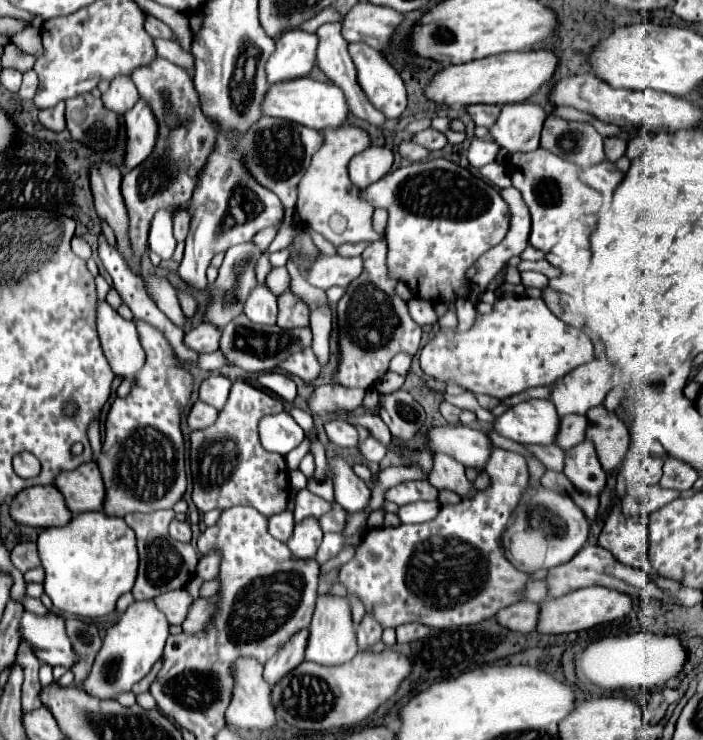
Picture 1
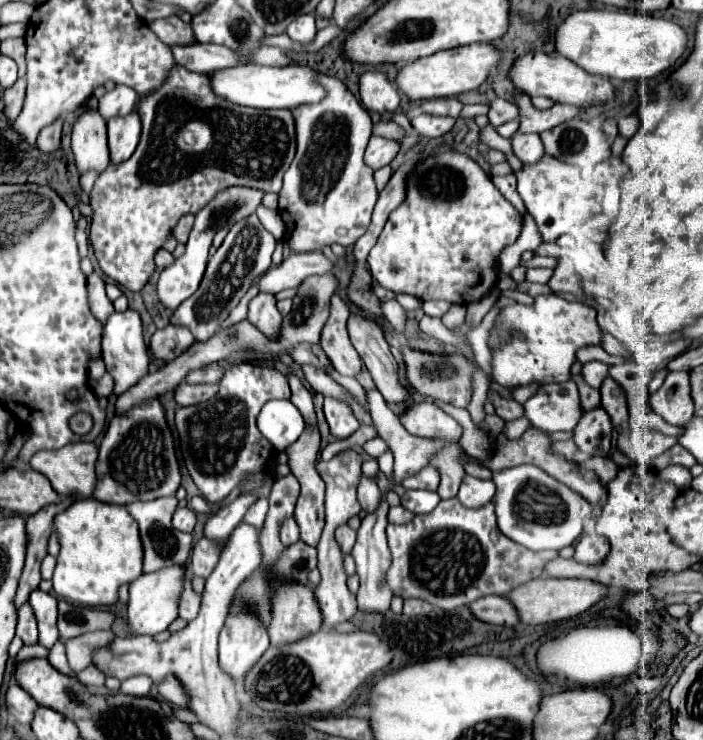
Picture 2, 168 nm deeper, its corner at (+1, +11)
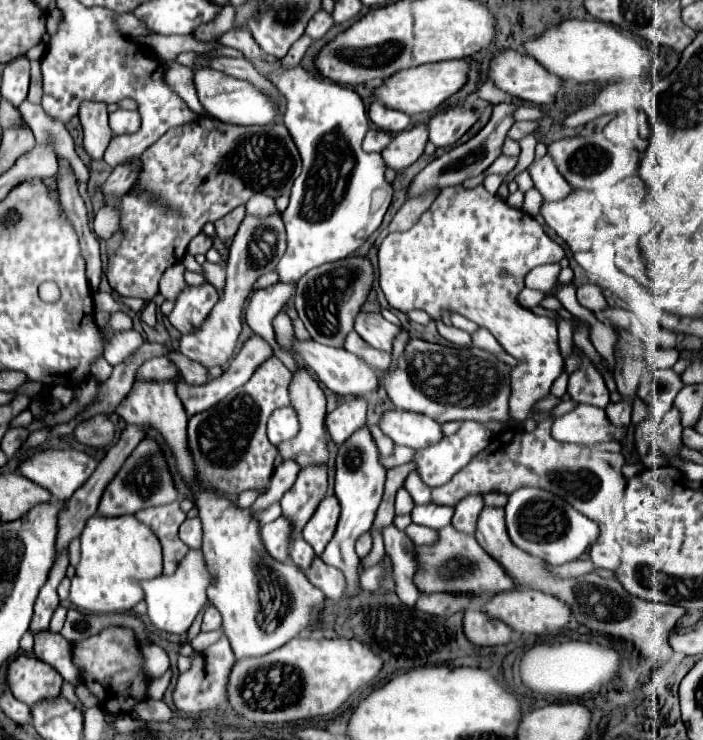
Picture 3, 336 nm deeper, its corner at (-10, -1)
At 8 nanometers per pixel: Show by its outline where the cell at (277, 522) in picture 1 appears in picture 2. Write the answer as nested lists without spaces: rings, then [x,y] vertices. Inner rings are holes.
[[[288,518],[284,524],[282,524],[282,530],[280,530],[280,540],[284,546],[292,546],[294,542],[300,540],[298,536],[298,524],[294,518]]]

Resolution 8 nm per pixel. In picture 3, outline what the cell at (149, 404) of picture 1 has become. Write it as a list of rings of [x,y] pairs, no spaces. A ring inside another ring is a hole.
[[[145,438],[137,444],[137,448],[129,454],[129,458],[123,462],[121,470],[115,474],[115,478],[105,488],[103,498],[99,502],[99,514],[101,516],[135,514],[135,512],[151,508],[151,506],[171,504],[177,498],[179,498],[179,492],[175,488],[171,470],[167,466],[167,460],[165,460],[165,454],[163,454],[159,442],[155,438]]]

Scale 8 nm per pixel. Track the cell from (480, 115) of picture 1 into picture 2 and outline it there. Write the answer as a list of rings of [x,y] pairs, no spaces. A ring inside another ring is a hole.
[[[496,98],[490,106],[492,108],[488,112],[488,118],[490,118],[490,124],[494,128],[498,128],[500,124],[510,122],[510,120],[514,120],[518,116],[518,106],[512,104],[512,102],[508,102],[508,100],[504,100],[504,98]]]

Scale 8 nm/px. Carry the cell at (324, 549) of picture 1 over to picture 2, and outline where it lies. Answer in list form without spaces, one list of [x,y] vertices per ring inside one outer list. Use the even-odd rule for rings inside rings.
[[[344,524],[344,526],[340,526],[340,528],[336,530],[336,540],[338,540],[338,544],[342,546],[344,554],[348,554],[348,552],[352,550],[354,542],[356,542],[356,530],[352,530],[348,524]]]

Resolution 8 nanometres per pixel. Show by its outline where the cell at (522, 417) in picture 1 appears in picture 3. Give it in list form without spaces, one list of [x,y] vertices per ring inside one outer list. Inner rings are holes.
[[[577,404],[571,412],[553,420],[551,436],[559,442],[591,446],[595,442],[621,440],[625,436],[625,428],[611,426],[605,410],[601,408],[591,404]]]

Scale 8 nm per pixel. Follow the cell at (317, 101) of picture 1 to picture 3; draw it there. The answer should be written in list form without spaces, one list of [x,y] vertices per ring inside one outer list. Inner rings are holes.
[[[201,68],[195,70],[195,86],[197,86],[197,94],[199,100],[203,104],[203,108],[229,124],[269,124],[275,122],[279,116],[279,104],[267,96],[267,92],[247,80],[239,80],[221,72],[215,72],[211,68]]]

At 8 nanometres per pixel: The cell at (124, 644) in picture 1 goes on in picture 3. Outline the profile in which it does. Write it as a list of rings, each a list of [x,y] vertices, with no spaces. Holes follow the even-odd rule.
[[[191,550],[183,558],[183,564],[179,564],[173,576],[157,576],[155,580],[141,582],[141,588],[145,592],[145,602],[147,602],[147,616],[151,624],[159,632],[185,634],[193,624],[195,616],[199,614],[199,610],[203,608],[203,604],[207,602],[207,594],[205,594],[207,584],[211,584],[211,576],[207,576],[201,550]]]

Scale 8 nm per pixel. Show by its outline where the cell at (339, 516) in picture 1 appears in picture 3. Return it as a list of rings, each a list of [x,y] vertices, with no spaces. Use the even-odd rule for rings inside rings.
[[[361,428],[361,432],[355,432],[355,436],[351,436],[351,440],[347,440],[347,444],[339,446],[335,464],[337,464],[335,496],[341,504],[341,518],[339,518],[335,536],[331,538],[325,552],[321,554],[321,560],[343,572],[343,576],[347,580],[347,598],[353,598],[361,592],[361,586],[359,586],[361,558],[355,552],[355,540],[363,532],[369,532],[373,526],[375,512],[377,512],[381,496],[383,496],[385,468],[379,464],[379,452],[377,452],[377,446],[367,428]]]

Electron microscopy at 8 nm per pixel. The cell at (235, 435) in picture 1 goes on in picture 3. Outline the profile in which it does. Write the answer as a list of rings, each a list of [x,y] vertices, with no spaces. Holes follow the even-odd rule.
[[[269,358],[237,392],[231,392],[223,402],[189,418],[187,444],[205,486],[225,496],[237,496],[245,490],[269,484],[277,448],[267,440],[265,424],[273,410],[291,406],[291,378],[293,374],[277,358]]]

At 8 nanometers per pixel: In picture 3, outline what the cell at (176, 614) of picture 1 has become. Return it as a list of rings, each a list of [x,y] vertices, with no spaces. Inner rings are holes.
[[[209,606],[203,614],[203,624],[201,624],[201,632],[209,632],[209,630],[219,630],[221,628],[221,616],[219,610],[215,606]]]

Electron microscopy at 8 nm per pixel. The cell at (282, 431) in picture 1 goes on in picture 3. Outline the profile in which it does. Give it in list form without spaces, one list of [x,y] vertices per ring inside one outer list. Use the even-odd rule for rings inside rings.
[[[279,408],[271,414],[267,422],[267,436],[271,444],[279,446],[281,442],[293,440],[299,434],[299,418],[293,408]]]

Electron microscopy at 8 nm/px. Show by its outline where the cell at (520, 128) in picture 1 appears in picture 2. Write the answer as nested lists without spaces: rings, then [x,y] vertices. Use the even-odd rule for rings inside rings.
[[[514,134],[512,136],[512,152],[520,158],[522,164],[536,164],[540,156],[544,156],[544,146],[538,134]]]

